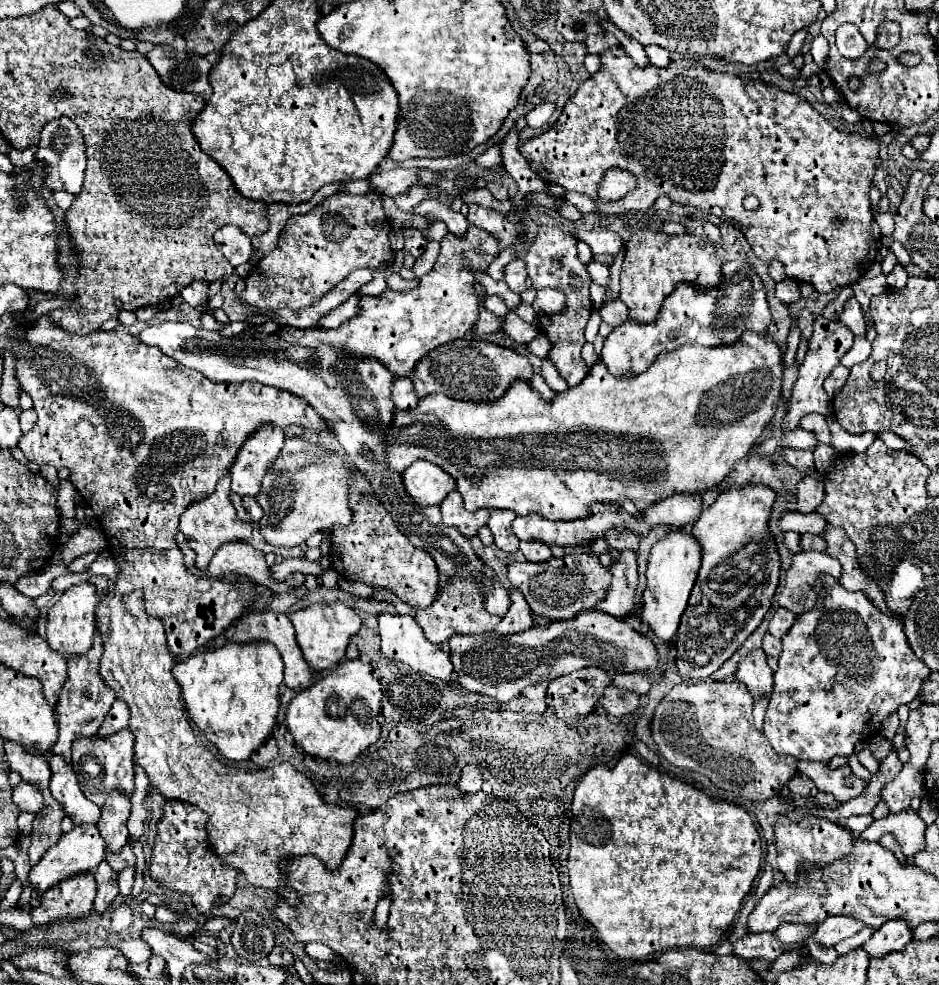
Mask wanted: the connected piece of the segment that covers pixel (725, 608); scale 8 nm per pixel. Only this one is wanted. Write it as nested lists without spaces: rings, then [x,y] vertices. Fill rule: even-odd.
[[[742,486],[730,488],[720,494],[708,508],[702,510],[700,518],[692,526],[692,536],[702,548],[702,566],[698,570],[696,584],[692,588],[688,606],[682,614],[674,648],[678,674],[684,680],[704,680],[716,672],[740,646],[742,642],[760,626],[764,614],[772,604],[772,596],[778,586],[780,560],[774,546],[774,538],[768,532],[768,512],[774,504],[774,492],[768,486]]]

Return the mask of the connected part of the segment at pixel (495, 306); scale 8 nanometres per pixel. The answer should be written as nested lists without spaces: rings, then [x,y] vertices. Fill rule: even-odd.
[[[488,296],[486,304],[490,304],[490,312],[500,318],[504,318],[508,314],[508,306],[504,304],[504,300],[500,296]]]

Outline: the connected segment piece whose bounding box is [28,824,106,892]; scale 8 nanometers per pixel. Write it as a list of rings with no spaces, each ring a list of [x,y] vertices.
[[[78,824],[70,832],[62,834],[60,840],[44,854],[44,858],[36,866],[32,866],[28,876],[30,888],[38,888],[38,892],[44,892],[76,872],[84,872],[84,870],[92,872],[92,868],[96,868],[104,860],[104,852],[106,852],[106,842],[100,836],[96,824]]]

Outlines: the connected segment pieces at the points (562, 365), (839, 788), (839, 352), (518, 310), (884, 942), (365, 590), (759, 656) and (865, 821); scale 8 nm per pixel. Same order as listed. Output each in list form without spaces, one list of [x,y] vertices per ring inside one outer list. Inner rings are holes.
[[[540,226],[536,242],[530,250],[520,250],[518,254],[524,254],[522,260],[528,266],[528,274],[532,280],[532,286],[538,288],[554,288],[560,290],[566,296],[566,308],[556,314],[540,314],[538,316],[538,328],[540,332],[550,340],[552,350],[548,352],[548,358],[558,368],[560,376],[568,382],[568,386],[576,386],[584,376],[588,374],[588,366],[584,364],[580,350],[584,346],[584,328],[592,314],[592,300],[588,294],[588,288],[592,284],[592,278],[586,270],[586,264],[580,262],[576,254],[576,238],[560,228]]]
[[[798,762],[798,772],[812,778],[818,790],[832,792],[838,802],[856,798],[858,794],[864,794],[864,788],[866,788],[866,780],[854,776],[848,764],[832,772],[818,762]]]
[[[816,316],[816,320],[814,320],[814,332],[810,336],[806,358],[804,358],[800,370],[798,370],[798,380],[796,380],[796,384],[792,388],[788,412],[786,412],[786,416],[784,416],[782,424],[780,424],[782,434],[794,432],[800,426],[802,416],[806,416],[810,412],[818,412],[822,416],[832,416],[832,398],[824,392],[822,382],[832,372],[832,368],[836,364],[840,364],[840,358],[850,350],[852,342],[854,342],[854,334],[846,326],[842,326],[838,322],[832,322],[832,320],[826,320],[824,316]]]
[[[520,302],[514,310],[512,310],[514,314],[518,314],[522,320],[526,320],[526,322],[530,322],[530,324],[536,324],[536,312],[534,312],[534,308],[530,306],[530,304],[526,304],[526,302]]]
[[[890,920],[880,930],[876,930],[874,936],[866,944],[862,944],[862,948],[868,952],[868,956],[878,958],[888,952],[902,950],[908,942],[912,942],[912,938],[914,938],[914,934],[912,934],[912,926],[908,926],[908,922]]]
[[[340,579],[338,585],[343,590],[354,594],[355,596],[371,597],[373,594],[374,587],[368,586],[361,582],[349,581],[346,579]]]
[[[754,648],[738,662],[736,678],[746,684],[754,696],[772,692],[772,670],[766,664],[766,654],[762,648]]]
[[[850,816],[850,818],[846,820],[846,826],[850,828],[852,834],[860,834],[860,832],[864,832],[864,830],[870,826],[872,820],[874,820],[872,816]]]

